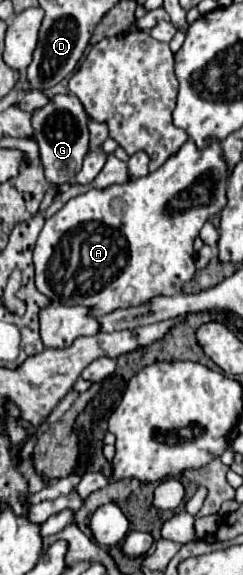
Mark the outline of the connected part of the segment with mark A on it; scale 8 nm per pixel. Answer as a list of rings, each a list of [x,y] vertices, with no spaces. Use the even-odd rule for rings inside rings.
[[[189,139],[155,173],[131,179],[123,185],[105,187],[105,191],[91,189],[69,199],[61,211],[45,221],[37,239],[33,251],[37,289],[51,299],[51,303],[89,307],[93,317],[101,317],[119,307],[141,305],[157,295],[177,295],[183,283],[195,273],[193,241],[199,235],[199,229],[225,205],[227,179],[227,165],[219,143],[211,143],[199,151]]]

